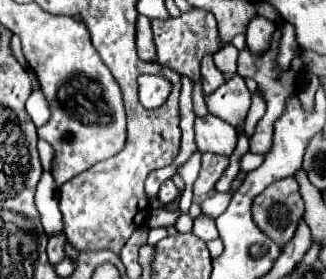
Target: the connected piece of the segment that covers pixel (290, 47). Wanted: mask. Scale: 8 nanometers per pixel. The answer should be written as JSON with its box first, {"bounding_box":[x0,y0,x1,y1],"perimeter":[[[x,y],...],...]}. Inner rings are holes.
{"bounding_box":[276,22,296,70],"perimeter":[[[286,22],[280,24],[280,30],[282,30],[282,38],[280,38],[280,44],[278,44],[278,56],[276,56],[276,62],[278,62],[278,68],[280,70],[288,70],[290,68],[290,62],[296,54],[296,38],[294,38],[294,28]]]}

